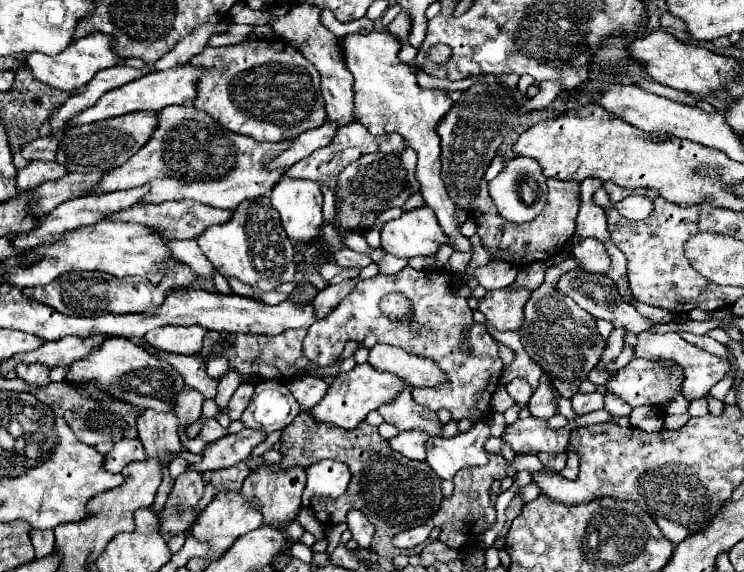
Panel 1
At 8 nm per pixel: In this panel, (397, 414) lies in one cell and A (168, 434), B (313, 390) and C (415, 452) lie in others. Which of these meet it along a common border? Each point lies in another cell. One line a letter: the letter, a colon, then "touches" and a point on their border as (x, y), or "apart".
A: apart
B: apart
C: touches (419, 429)

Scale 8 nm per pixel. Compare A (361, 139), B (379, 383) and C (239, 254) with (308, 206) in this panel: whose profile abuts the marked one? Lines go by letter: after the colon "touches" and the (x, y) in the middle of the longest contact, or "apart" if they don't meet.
A: touches (303, 178)
B: apart
C: touches (280, 219)

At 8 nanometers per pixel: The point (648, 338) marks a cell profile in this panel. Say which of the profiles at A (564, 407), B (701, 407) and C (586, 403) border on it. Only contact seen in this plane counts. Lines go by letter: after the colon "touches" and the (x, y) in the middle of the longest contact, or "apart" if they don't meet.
A: apart
B: touches (698, 397)
C: apart

